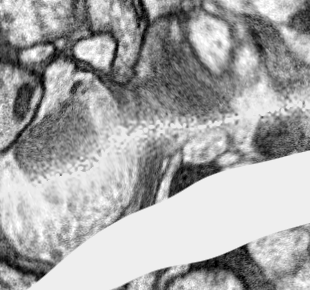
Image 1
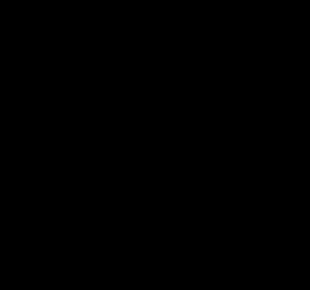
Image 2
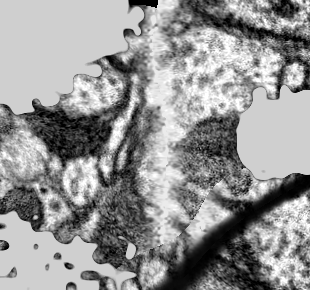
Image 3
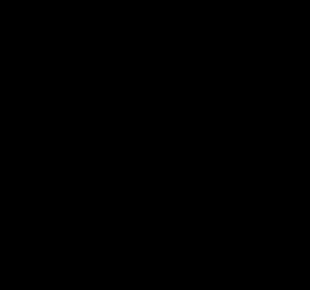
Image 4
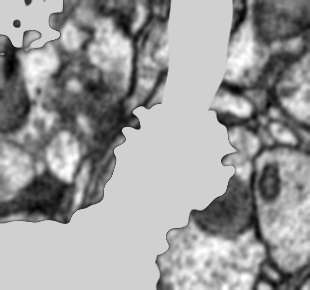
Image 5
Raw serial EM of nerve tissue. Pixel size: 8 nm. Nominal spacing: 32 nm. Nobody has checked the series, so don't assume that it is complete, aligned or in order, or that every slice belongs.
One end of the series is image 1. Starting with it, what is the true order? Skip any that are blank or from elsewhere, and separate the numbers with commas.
1, 3, 5

